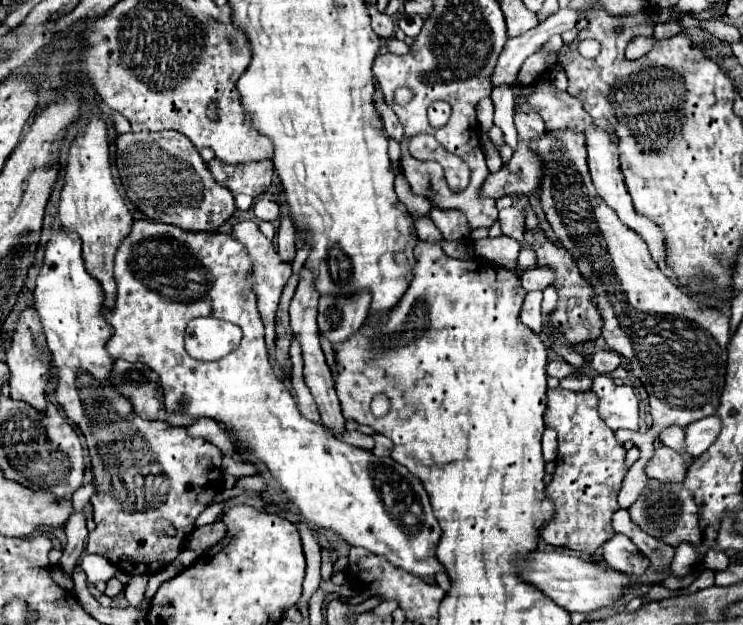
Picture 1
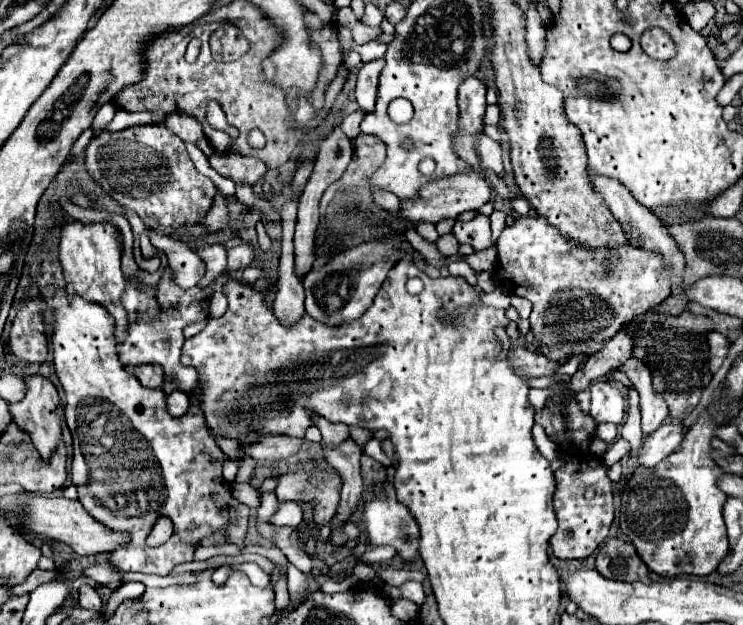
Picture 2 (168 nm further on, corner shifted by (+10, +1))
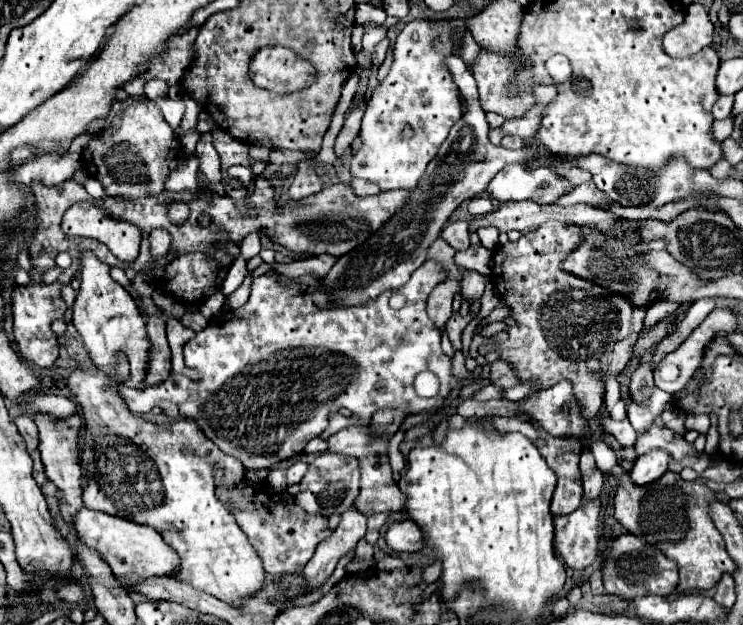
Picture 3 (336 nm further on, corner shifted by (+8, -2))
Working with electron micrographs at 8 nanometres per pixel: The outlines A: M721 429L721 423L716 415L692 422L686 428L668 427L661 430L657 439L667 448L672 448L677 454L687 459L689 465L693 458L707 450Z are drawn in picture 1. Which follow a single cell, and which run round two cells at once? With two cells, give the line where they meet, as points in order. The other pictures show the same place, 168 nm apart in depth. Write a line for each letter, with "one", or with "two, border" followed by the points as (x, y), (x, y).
A: two, border (683, 428), (683, 450), (693, 457)

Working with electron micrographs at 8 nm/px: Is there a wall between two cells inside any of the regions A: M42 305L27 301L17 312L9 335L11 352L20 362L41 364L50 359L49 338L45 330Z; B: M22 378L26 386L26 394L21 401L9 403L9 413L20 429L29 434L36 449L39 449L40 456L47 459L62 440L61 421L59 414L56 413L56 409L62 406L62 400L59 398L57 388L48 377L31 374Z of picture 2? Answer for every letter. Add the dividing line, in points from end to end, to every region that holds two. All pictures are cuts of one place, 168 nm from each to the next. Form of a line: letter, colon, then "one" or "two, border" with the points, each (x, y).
A: one
B: one

